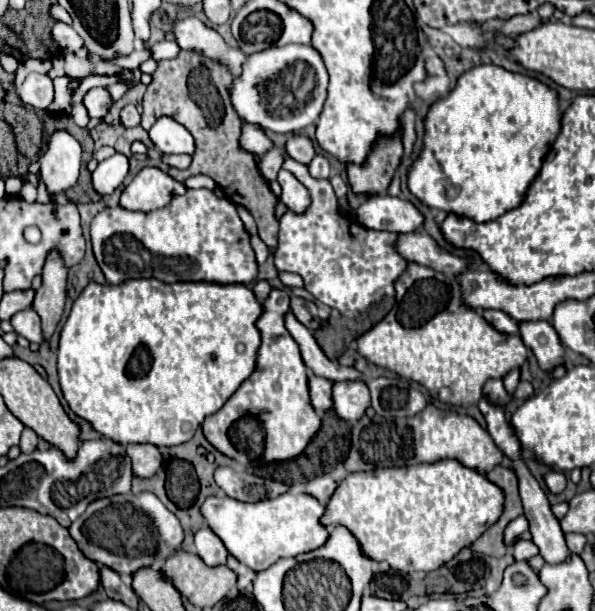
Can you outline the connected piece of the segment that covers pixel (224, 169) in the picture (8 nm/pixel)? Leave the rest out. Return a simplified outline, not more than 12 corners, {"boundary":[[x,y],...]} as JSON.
{"boundary":[[198,54],[160,60],[142,126],[160,116],[196,140],[178,182],[210,176],[244,206],[268,248],[276,196],[228,102],[226,80]]}

